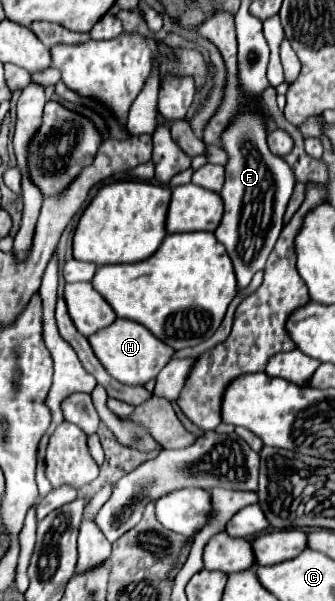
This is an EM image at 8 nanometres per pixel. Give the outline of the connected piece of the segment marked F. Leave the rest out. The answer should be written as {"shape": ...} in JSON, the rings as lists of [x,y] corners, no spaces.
{"shape":[[[256,112],[240,114],[222,134],[222,144],[230,160],[226,164],[226,184],[220,192],[224,200],[224,216],[214,236],[226,246],[234,264],[238,288],[246,288],[252,276],[264,268],[268,254],[284,228],[282,218],[296,184],[290,166],[268,150],[266,134],[266,118]]]}

